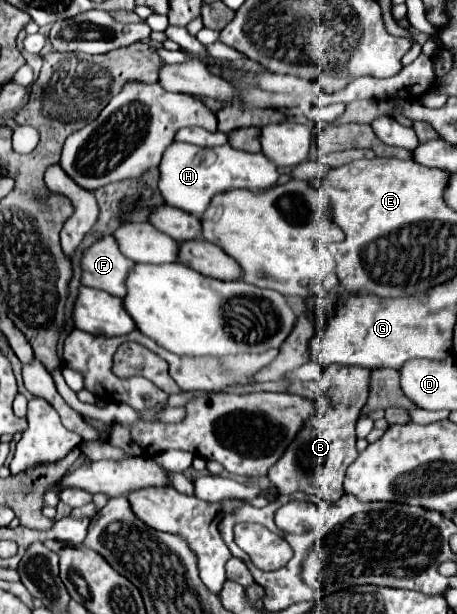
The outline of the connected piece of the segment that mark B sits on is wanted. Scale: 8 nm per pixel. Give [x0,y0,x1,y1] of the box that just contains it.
[269,365,369,503]

